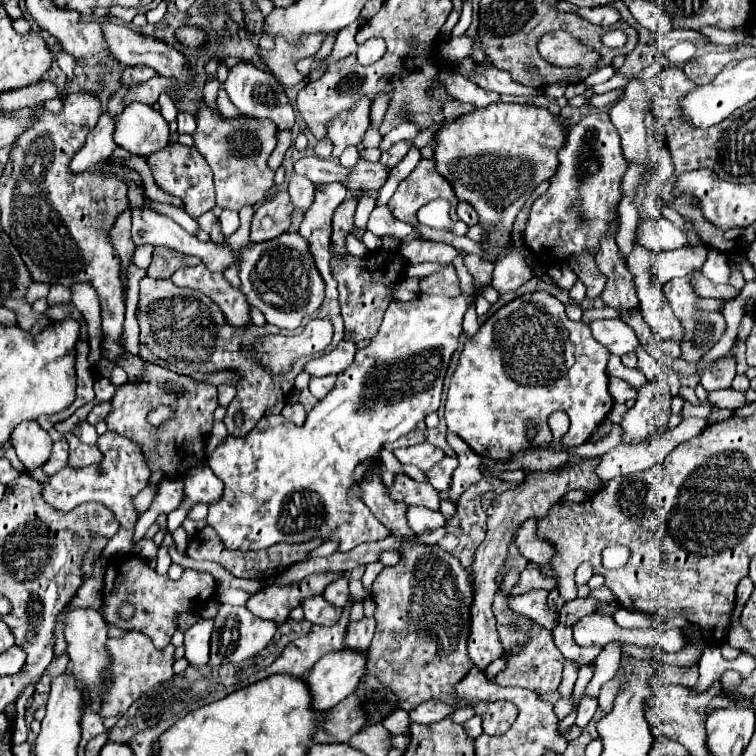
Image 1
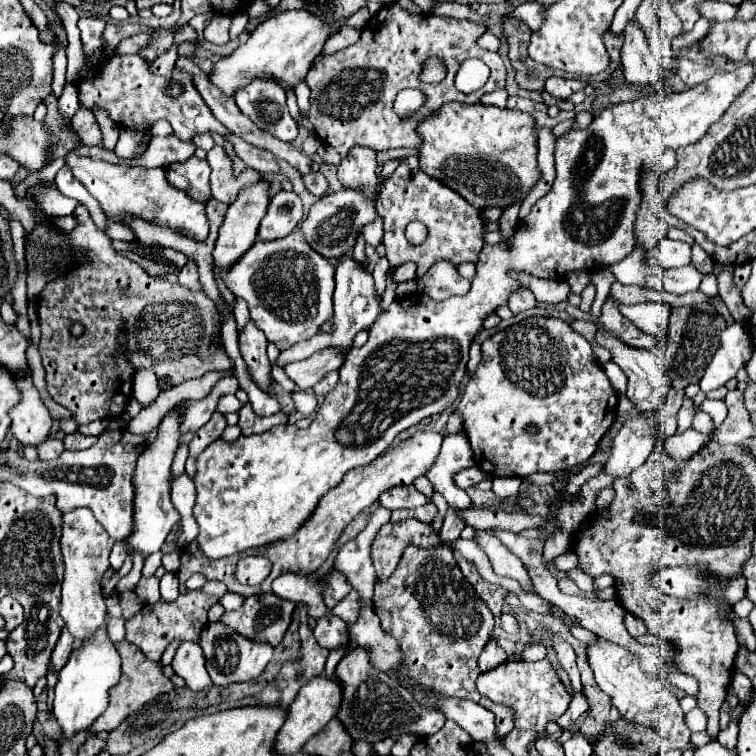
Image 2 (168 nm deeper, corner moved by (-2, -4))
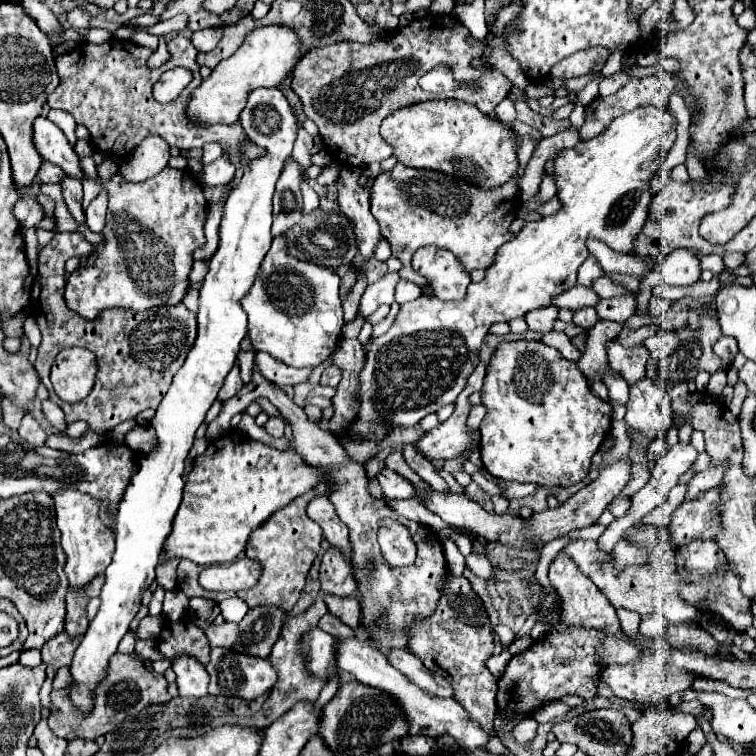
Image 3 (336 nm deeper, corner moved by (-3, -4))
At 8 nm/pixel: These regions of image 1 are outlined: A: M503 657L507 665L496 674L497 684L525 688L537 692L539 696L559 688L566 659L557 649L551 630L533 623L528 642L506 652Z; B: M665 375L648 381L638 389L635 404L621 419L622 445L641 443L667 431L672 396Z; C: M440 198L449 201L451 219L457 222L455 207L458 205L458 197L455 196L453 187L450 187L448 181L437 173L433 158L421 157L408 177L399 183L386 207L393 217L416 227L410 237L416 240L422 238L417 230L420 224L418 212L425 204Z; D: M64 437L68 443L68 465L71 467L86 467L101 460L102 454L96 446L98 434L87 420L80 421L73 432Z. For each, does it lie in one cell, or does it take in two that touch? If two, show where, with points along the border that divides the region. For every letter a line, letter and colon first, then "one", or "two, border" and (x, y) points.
A: one
B: one
C: one
D: two, border (71, 433), (82, 442), (95, 445)

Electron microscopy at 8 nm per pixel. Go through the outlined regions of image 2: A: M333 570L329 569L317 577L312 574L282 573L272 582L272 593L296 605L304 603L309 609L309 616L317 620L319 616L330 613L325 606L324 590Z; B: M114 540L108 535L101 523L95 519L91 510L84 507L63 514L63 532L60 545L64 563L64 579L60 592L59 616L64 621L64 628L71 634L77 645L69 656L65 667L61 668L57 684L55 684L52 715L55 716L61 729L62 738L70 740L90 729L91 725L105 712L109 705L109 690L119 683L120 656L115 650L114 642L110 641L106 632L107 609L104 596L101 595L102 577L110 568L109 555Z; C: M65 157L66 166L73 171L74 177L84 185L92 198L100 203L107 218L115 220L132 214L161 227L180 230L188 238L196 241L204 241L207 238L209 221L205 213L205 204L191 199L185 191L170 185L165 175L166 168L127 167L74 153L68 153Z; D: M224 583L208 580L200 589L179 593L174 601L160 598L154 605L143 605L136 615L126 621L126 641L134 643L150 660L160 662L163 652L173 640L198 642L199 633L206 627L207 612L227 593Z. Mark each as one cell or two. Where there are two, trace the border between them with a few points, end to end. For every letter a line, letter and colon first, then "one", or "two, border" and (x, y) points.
A: one
B: two, border (105, 624), (91, 636), (77, 645)
C: one
D: one

